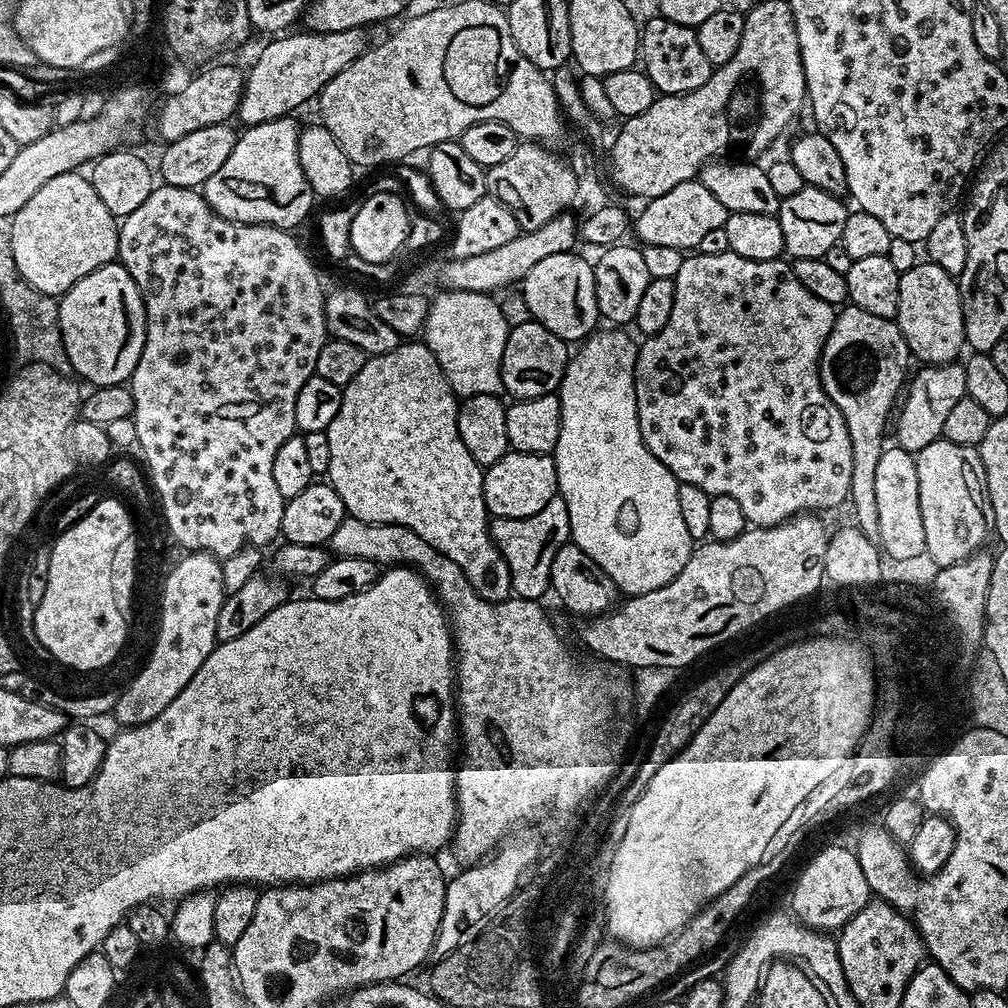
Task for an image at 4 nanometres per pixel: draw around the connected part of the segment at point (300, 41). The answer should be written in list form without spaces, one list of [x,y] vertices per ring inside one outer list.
[[[351,28],[341,32],[303,31],[280,34],[269,39],[272,41],[257,54],[252,69],[247,69],[238,113],[241,125],[261,124],[295,113],[295,108],[302,107],[307,100],[315,101],[330,78],[342,74],[350,62],[360,57],[361,29]]]

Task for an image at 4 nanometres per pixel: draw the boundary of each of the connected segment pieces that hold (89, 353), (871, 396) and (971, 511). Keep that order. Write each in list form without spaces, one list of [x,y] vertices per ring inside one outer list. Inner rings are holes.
[[[103,264],[59,297],[58,303],[60,333],[71,371],[81,381],[89,380],[89,385],[102,388],[131,381],[138,358],[142,358],[146,314],[142,294],[124,265]]]
[[[853,303],[835,313],[833,329],[820,355],[820,381],[828,399],[838,406],[850,434],[852,473],[848,494],[852,512],[856,515],[854,524],[862,530],[862,534],[866,534],[866,538],[875,541],[879,541],[880,535],[874,474],[878,471],[878,458],[884,453],[884,427],[887,424],[889,427],[888,415],[894,412],[892,403],[895,400],[897,403],[909,375],[908,360],[908,343],[895,319],[878,318],[878,314],[870,314],[870,310],[862,310]]]
[[[946,439],[935,440],[930,442],[930,446],[926,446],[921,452],[915,453],[916,469],[918,470],[918,502],[920,503],[920,509],[922,510],[922,530],[926,530],[926,556],[927,559],[933,560],[933,565],[945,568],[951,564],[957,564],[963,560],[967,560],[973,552],[977,551],[981,547],[980,544],[987,538],[988,532],[990,536],[990,509],[988,507],[988,487],[986,486],[986,478],[984,477],[984,467],[982,466],[982,458],[979,451],[976,448],[970,446],[962,446],[961,444],[955,444]]]

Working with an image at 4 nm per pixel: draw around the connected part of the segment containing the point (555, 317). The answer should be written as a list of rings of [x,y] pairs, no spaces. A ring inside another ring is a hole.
[[[575,251],[550,254],[550,258],[542,258],[534,270],[527,272],[522,281],[531,319],[565,342],[580,342],[593,335],[598,328],[596,319],[602,316],[594,288],[594,267],[576,255]]]

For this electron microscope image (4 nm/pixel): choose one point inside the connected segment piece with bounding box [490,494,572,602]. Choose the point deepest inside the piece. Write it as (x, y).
(528, 545)

